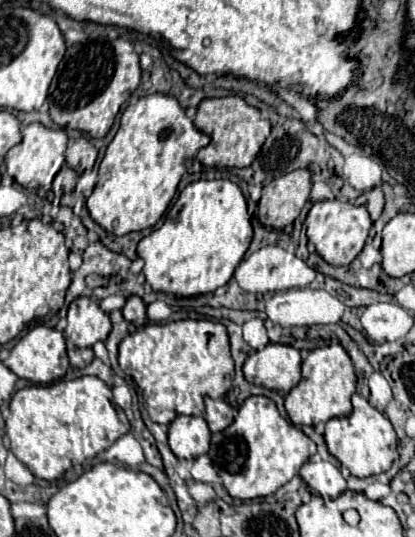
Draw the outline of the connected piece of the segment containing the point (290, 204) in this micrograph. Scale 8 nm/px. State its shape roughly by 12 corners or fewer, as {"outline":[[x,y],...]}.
{"outline":[[309,169],[263,187],[259,221],[293,224],[309,201]]}

